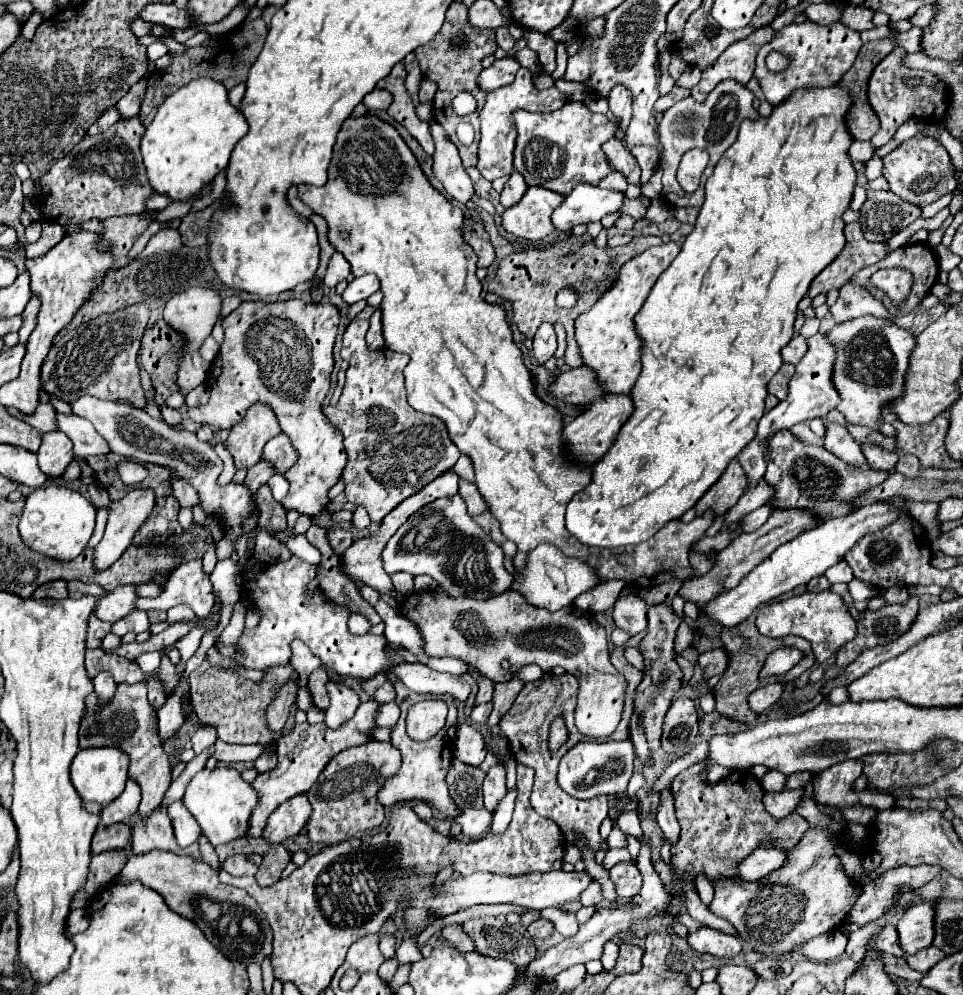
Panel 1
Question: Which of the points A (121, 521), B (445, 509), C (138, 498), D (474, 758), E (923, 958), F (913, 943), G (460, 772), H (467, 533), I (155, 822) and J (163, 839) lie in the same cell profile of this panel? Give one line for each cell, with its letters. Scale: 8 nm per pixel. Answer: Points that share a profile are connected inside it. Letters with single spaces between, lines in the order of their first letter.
A C
B H
D
E
F
G
I J

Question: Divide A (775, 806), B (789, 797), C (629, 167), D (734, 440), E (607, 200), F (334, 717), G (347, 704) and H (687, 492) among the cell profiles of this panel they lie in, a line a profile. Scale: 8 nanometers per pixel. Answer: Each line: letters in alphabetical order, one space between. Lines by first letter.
A B
C
D H
E
F G

